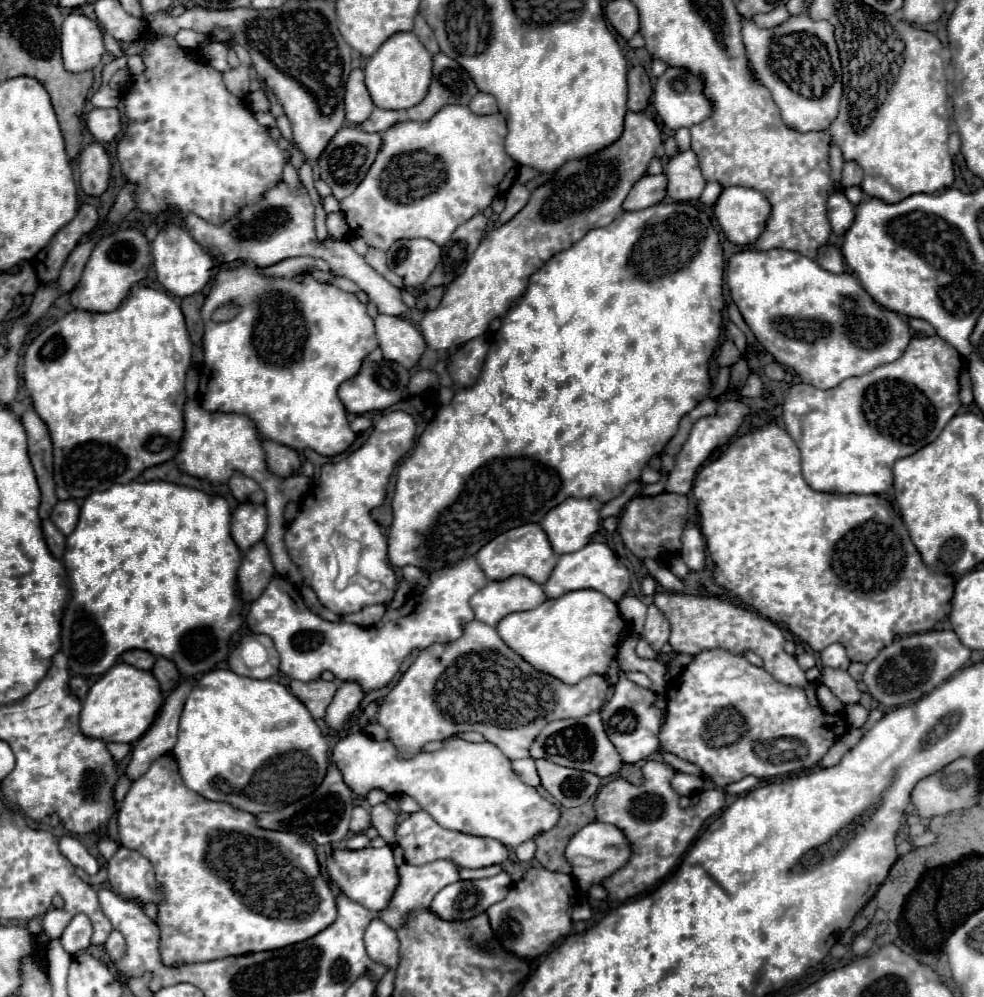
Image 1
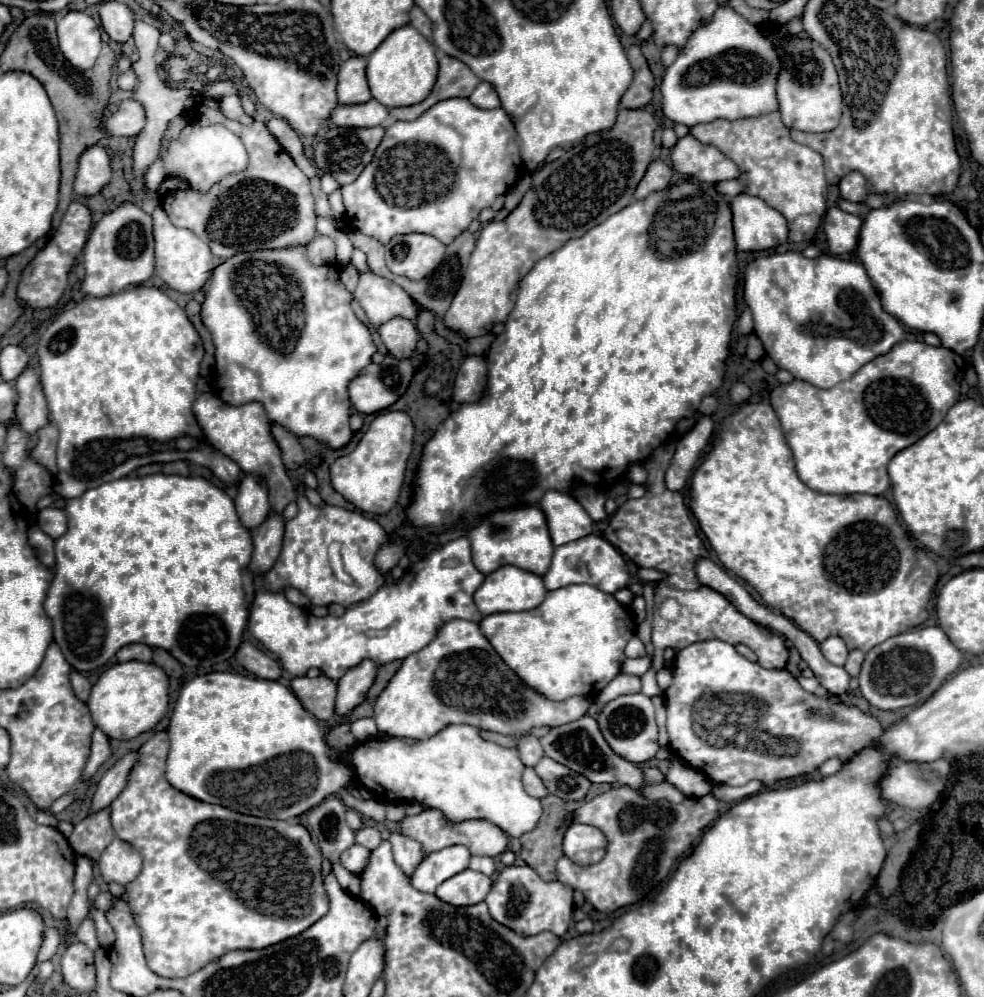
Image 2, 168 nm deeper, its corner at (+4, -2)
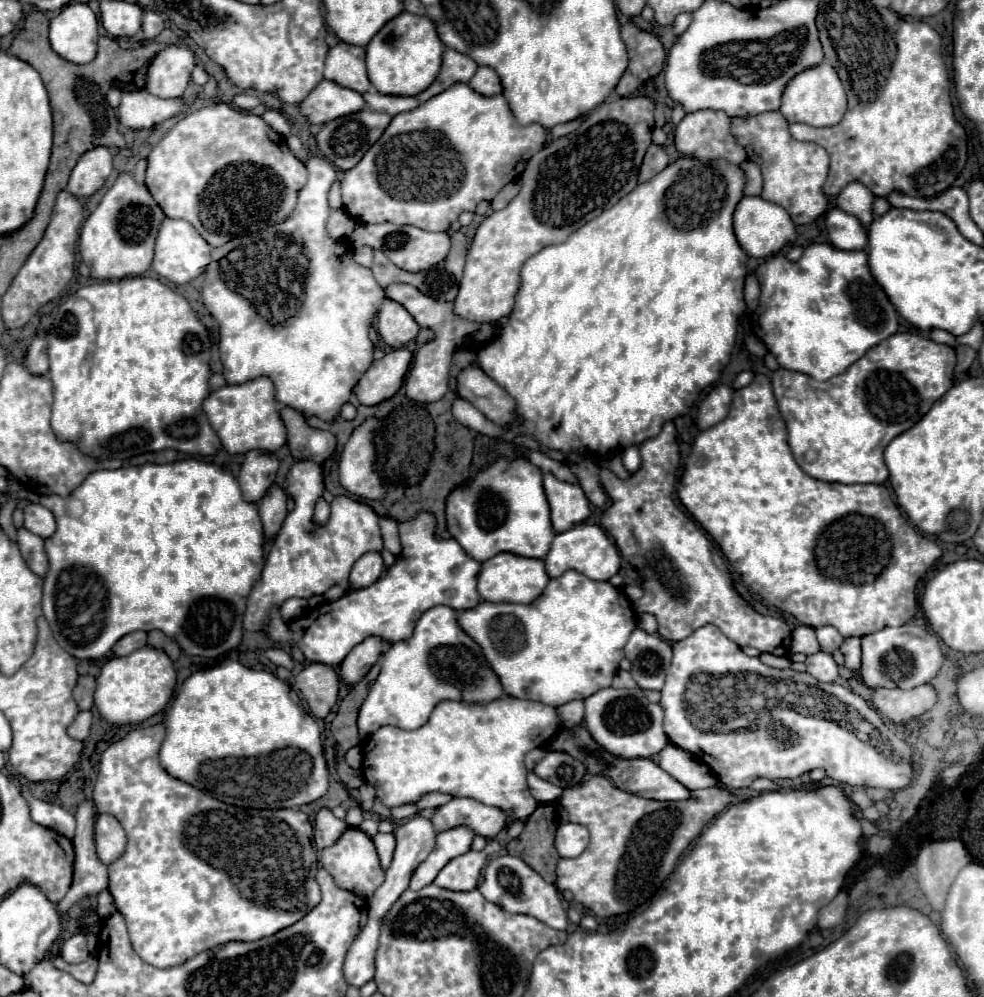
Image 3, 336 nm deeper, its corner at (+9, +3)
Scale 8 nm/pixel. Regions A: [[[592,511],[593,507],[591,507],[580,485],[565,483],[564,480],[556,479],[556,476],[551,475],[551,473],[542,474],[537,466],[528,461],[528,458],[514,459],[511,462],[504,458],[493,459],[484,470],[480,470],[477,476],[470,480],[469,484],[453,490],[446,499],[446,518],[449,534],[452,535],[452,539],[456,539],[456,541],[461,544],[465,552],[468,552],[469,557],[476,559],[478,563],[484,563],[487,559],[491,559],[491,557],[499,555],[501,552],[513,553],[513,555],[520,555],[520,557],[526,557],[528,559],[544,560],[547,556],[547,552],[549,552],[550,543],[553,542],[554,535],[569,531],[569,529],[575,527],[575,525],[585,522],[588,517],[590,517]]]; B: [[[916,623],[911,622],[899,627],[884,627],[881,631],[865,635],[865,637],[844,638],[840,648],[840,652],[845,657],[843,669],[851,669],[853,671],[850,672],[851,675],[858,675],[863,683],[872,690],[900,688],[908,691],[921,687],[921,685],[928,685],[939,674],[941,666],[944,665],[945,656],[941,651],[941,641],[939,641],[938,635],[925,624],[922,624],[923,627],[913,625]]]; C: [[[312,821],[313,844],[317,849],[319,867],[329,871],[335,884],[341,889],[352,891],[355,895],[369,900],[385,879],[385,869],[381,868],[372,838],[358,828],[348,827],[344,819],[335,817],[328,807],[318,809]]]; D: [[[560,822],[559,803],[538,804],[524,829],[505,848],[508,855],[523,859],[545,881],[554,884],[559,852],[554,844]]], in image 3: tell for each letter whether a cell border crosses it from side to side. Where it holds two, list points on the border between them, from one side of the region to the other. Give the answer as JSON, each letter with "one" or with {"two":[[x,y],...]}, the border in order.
{"A":{"two":[[543,474],[541,478],[542,489],[548,503],[550,522],[555,533]]},"B":{"two":[[860,638],[861,663],[857,674]]},"C":{"two":[[348,827],[334,843],[317,850]]},"D":"one"}

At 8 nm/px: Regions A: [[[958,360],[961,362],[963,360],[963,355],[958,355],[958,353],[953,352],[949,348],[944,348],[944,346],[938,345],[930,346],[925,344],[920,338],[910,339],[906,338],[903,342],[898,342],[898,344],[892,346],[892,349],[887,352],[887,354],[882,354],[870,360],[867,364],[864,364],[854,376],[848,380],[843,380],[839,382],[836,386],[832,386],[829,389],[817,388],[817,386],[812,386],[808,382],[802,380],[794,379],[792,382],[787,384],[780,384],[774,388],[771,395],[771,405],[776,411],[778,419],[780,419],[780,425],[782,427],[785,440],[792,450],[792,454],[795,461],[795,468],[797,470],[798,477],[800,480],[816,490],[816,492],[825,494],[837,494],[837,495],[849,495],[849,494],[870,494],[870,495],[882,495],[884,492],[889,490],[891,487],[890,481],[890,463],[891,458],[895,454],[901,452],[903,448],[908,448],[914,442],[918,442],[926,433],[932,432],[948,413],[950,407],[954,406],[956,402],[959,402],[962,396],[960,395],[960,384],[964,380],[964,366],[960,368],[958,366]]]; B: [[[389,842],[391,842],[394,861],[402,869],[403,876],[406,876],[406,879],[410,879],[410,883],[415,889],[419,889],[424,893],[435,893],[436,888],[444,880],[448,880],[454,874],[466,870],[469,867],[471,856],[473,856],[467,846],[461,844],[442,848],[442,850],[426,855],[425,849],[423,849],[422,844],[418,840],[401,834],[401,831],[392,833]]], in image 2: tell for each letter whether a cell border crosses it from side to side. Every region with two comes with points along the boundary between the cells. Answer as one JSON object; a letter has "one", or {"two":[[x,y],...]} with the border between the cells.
{"A":"one","B":{"two":[[426,855],[415,867],[410,878]]}}

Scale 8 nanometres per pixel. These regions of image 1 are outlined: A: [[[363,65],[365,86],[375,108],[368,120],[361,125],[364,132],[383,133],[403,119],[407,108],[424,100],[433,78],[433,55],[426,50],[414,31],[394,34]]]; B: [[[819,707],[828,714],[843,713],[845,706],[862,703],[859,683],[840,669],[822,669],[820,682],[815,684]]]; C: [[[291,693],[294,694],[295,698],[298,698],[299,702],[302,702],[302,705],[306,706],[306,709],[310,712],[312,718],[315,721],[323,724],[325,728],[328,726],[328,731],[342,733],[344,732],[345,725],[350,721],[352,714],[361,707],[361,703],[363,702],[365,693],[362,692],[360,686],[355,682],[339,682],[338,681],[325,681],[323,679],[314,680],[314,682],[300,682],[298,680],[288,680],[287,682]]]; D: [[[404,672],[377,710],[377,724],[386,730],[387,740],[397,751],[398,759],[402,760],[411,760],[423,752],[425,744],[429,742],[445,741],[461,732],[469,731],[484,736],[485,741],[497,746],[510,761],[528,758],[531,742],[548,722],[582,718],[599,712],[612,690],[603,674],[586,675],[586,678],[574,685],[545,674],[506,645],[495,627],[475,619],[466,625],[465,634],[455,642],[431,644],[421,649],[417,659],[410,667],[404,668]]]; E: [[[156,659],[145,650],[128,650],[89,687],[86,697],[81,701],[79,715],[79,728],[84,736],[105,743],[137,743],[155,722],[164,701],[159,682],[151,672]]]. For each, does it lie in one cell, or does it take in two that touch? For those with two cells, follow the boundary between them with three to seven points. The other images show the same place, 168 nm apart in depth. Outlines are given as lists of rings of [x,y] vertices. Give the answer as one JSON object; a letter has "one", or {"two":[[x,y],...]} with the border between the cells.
{"A":{"two":[[375,107],[396,109],[402,113]]},"B":{"two":[[820,683],[823,683],[844,706]]},"C":{"two":[[339,684],[325,710],[322,722]]},"D":"one","E":{"two":[[120,660],[137,669],[150,671]]}}

